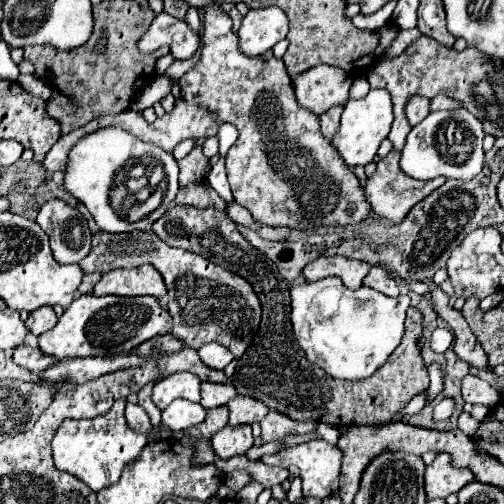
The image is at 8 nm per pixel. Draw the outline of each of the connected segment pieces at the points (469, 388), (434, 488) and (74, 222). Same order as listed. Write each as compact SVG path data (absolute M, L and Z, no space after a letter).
M468 374L466 380L462 380L462 396L466 402L484 404L484 406L496 404L500 400L498 392L488 382L484 382L472 374Z
M442 452L426 468L426 476L424 476L426 496L428 500L446 498L448 494L460 492L460 488L470 484L472 480L474 480L474 474L470 472L470 468L456 468L452 464L452 456L448 452Z
M60 198L42 204L36 222L50 236L50 248L60 264L80 262L90 252L90 228L86 218Z

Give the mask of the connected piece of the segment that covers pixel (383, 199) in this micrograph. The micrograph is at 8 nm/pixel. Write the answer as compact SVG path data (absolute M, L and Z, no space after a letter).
M392 150L386 158L378 160L376 172L364 184L364 192L366 192L366 200L370 202L374 214L378 214L380 218L388 220L390 224L400 224L418 202L422 202L428 194L432 194L444 182L446 182L444 178L434 178L434 180L422 182L422 180L414 180L414 178L406 176L402 172L402 168L400 168L400 152Z

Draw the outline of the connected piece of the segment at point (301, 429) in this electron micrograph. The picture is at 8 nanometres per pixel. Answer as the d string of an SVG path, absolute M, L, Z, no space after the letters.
M270 410L268 416L260 422L262 426L262 442L272 442L272 440L280 440L288 434L308 434L308 432L314 432L316 430L316 422L314 420L308 420L308 422L296 422L296 420L290 420L286 414L282 412L274 412Z

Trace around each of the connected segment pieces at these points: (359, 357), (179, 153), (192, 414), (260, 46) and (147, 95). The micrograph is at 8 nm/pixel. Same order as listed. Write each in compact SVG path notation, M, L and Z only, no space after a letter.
M330 276L316 282L298 282L296 286L290 288L290 296L292 296L292 326L298 346L304 350L306 358L312 364L318 364L332 378L360 380L372 376L402 342L404 318L410 306L410 298L406 294L392 298L368 286L350 290L344 288L344 284L336 276Z
M187 139L176 145L172 151L175 160L180 160L184 156L188 155L195 147L195 142L195 139Z
M178 398L166 410L162 410L162 424L170 430L186 430L194 424L200 424L204 416L206 410L200 404Z
M270 6L270 8L250 10L242 20L238 38L244 54L262 56L286 34L288 34L286 14L280 8Z
M166 74L162 76L156 76L154 80L150 80L150 84L146 84L140 92L140 96L136 96L136 100L132 100L132 106L134 110L144 110L148 106L152 106L154 102L160 102L164 96L168 96L172 92L172 86L174 86L176 78L170 78Z

